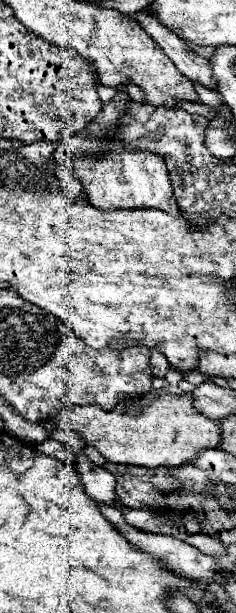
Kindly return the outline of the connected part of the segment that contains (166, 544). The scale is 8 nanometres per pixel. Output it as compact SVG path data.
M96 504L96 506L98 506L98 510L100 510L100 514L102 514L110 524L114 524L114 528L116 528L136 550L140 550L140 552L144 552L144 554L148 554L148 556L160 560L160 564L164 564L164 566L166 566L170 572L174 572L176 576L184 576L184 578L188 578L188 580L200 580L200 578L216 580L214 576L216 576L216 572L220 572L220 568L216 566L216 560L214 560L212 556L202 554L200 550L192 548L190 544L184 544L182 540L176 540L176 538L170 538L170 536L164 536L164 534L154 534L154 532L140 532L140 530L132 528L130 524L126 524L122 512L120 512L116 506L112 506L112 504Z

